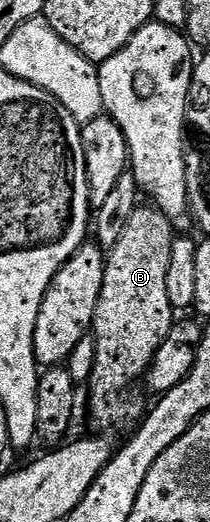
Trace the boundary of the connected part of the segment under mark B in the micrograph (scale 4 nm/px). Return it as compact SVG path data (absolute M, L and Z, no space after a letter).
M138 206L133 210L128 226L106 257L105 282L95 311L93 335L97 346L97 362L93 366L89 389L91 388L91 416L103 428L123 424L126 420L138 421L144 415L145 408L135 401L130 388L134 386L135 380L142 381L146 377L157 350L165 342L169 330L177 323L176 309L172 308L169 294L165 291L169 258L173 242L177 239L176 225L159 208L146 207Z

